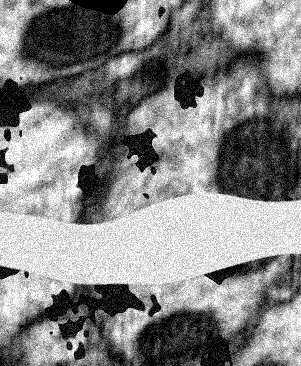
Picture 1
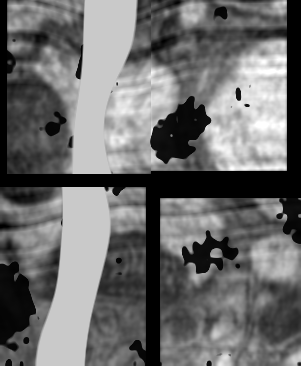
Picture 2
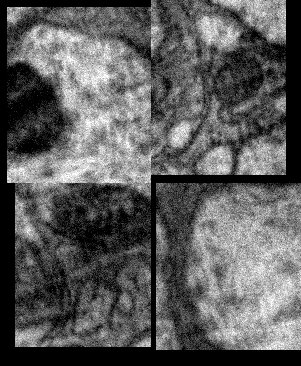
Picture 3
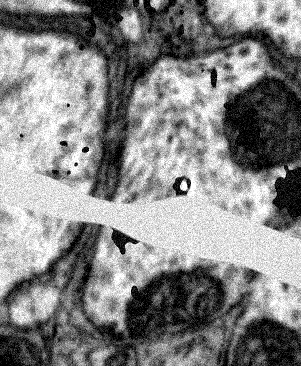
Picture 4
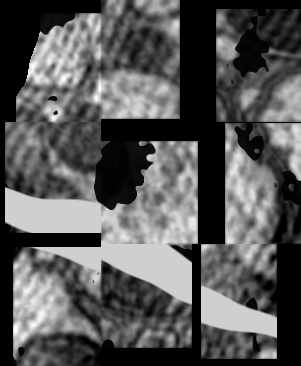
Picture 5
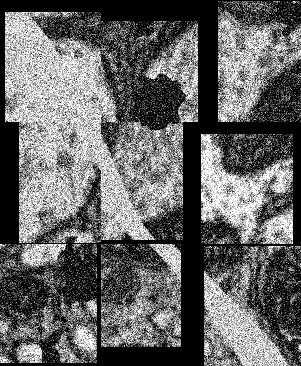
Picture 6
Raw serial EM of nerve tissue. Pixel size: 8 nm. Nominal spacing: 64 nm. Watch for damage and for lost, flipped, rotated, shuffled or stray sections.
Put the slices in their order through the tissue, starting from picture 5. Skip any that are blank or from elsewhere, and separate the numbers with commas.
5, 1, 2, 6, 4, 3

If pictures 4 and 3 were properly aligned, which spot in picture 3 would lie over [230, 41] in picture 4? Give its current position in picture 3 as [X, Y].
[52, 19]

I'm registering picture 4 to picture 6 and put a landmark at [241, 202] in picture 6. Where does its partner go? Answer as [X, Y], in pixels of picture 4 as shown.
[241, 209]

